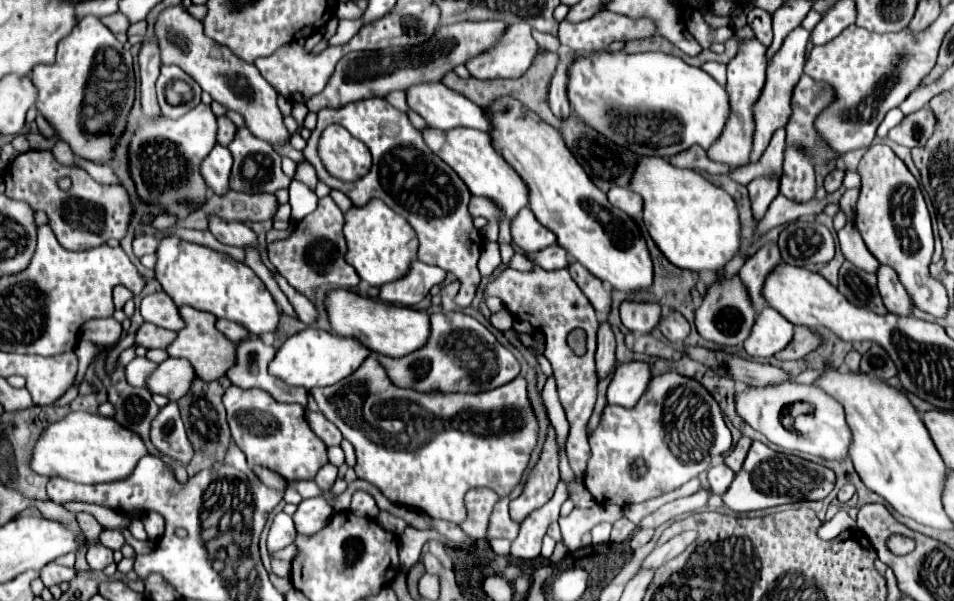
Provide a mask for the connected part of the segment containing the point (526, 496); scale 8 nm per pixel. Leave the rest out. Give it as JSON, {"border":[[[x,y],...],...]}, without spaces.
{"border":[[[550,426],[540,458],[536,462],[536,466],[526,476],[524,492],[518,498],[510,500],[512,520],[520,522],[530,512],[534,512],[536,508],[544,506],[552,498],[552,494],[554,494],[559,481],[559,452],[556,432],[553,426]]]}

